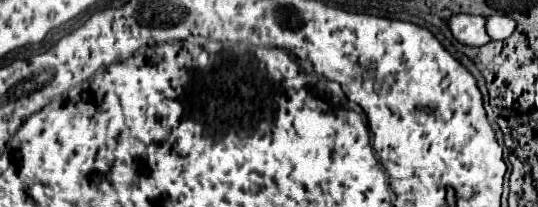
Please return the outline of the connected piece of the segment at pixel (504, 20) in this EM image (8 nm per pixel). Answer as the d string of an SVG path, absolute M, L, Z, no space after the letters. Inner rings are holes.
M490 16L488 34L492 40L506 40L516 30L516 20L510 16Z

